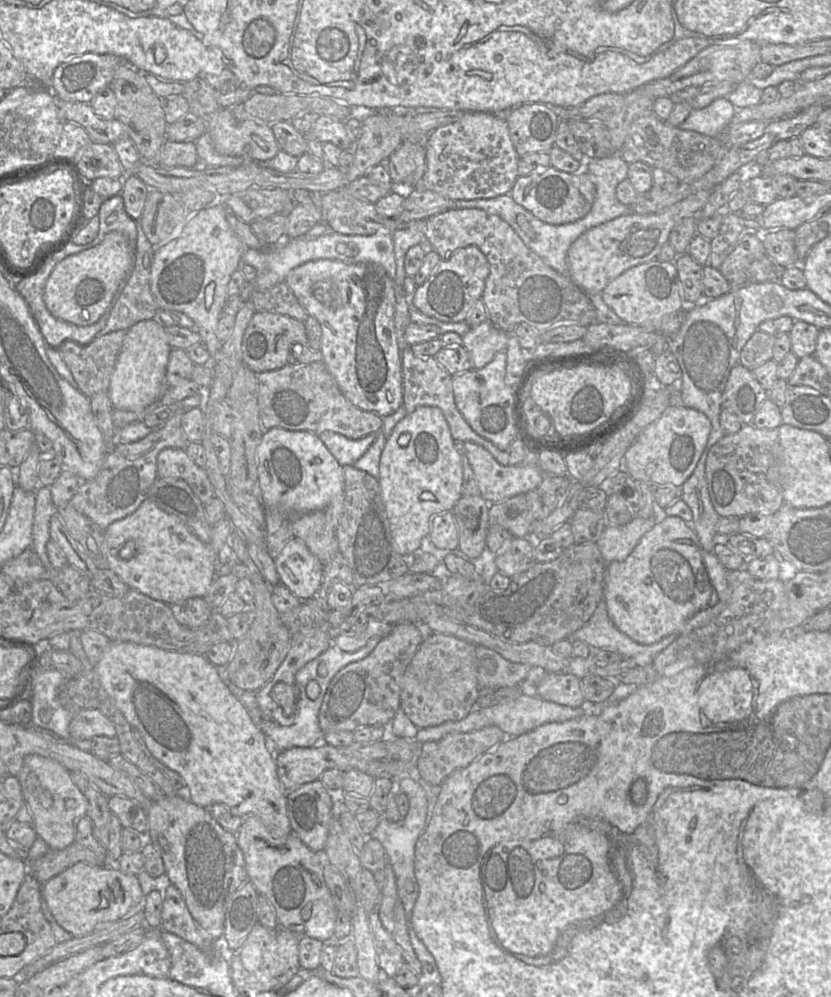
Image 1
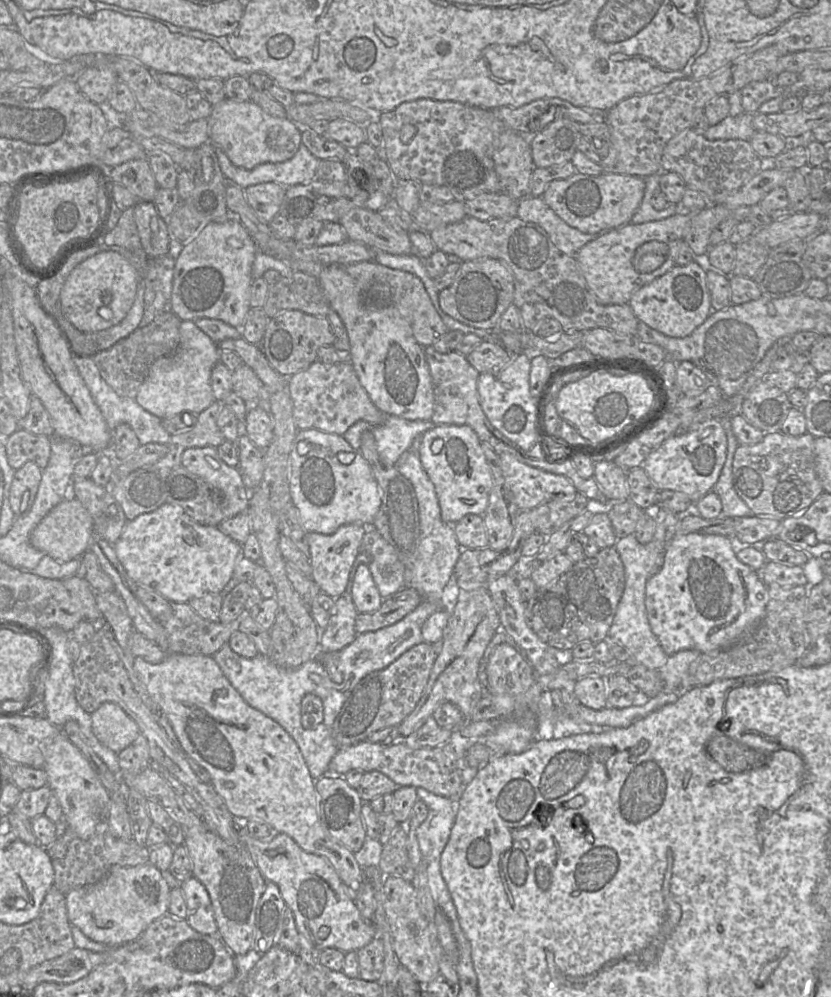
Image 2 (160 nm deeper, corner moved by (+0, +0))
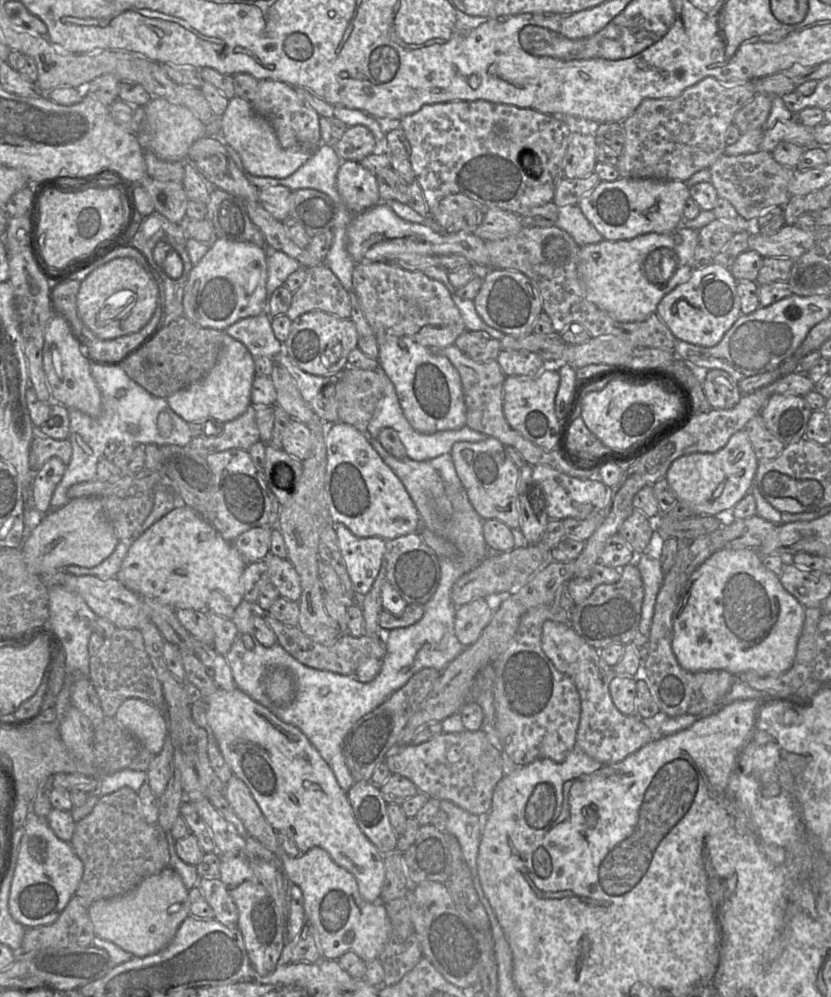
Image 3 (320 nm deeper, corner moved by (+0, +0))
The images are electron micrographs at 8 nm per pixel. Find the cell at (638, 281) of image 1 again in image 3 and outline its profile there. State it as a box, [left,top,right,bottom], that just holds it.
[655,264,742,347]

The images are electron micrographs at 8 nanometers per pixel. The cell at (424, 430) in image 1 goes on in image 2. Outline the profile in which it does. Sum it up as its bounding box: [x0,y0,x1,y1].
[410,425,494,524]

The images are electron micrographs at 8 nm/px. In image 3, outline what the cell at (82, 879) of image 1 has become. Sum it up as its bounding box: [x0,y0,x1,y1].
[88,867,190,957]

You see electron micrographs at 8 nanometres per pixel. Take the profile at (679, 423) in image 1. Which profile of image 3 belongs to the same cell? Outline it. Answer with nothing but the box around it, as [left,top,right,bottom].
[664,430,758,516]

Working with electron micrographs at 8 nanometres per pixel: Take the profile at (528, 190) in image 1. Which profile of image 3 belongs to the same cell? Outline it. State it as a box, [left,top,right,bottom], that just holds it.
[577,178,690,240]

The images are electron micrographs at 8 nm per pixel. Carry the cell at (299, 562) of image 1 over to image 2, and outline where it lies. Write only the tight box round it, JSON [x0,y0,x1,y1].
[305,523,367,598]

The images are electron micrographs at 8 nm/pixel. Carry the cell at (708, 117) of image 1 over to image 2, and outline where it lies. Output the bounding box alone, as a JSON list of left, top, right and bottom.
[703,113,753,140]

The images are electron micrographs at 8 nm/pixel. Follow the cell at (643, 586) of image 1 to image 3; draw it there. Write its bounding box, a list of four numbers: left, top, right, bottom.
[672,549,805,675]

